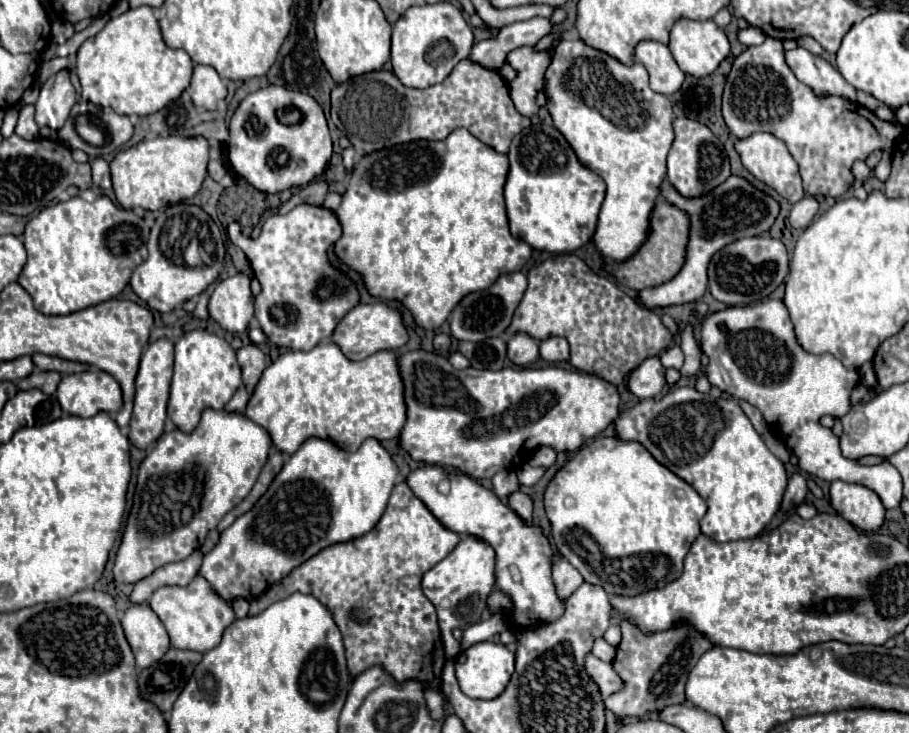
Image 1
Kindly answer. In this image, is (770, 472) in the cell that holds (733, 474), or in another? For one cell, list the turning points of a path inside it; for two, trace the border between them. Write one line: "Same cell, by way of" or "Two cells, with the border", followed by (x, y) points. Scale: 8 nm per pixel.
Same cell, by way of (757, 485)

